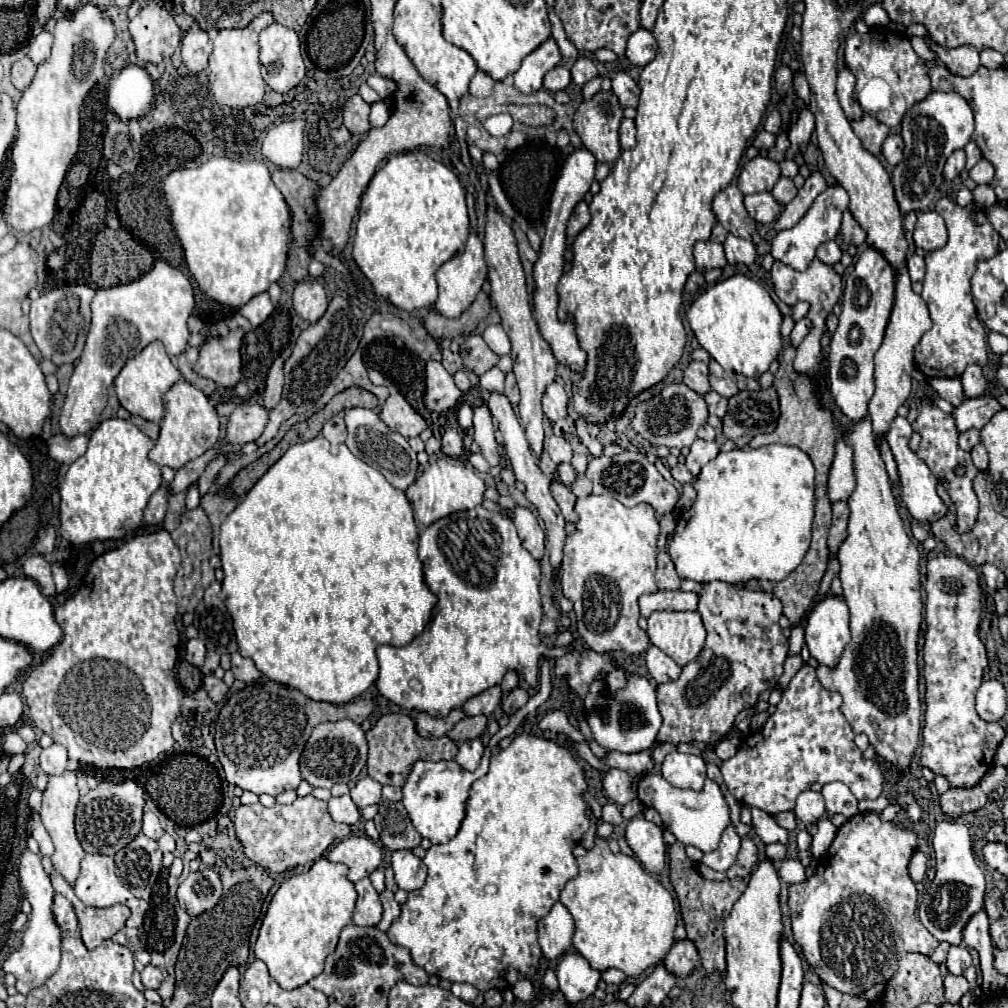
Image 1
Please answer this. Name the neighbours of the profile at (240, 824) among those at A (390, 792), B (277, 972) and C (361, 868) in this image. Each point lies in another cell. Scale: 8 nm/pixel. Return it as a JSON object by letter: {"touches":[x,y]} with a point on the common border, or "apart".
{"A":"apart","B":{"touches":[312,862]},"C":{"touches":[336,843]}}

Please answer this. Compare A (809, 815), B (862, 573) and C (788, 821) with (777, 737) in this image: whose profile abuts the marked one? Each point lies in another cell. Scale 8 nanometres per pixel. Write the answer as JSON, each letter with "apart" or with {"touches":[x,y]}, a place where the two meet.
{"A":{"touches":[797,797]},"B":{"touches":[841,700]},"C":{"touches":[783,811]}}

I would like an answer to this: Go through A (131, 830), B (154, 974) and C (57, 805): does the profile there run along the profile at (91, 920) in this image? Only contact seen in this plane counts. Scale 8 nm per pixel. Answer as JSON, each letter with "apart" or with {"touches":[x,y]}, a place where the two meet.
{"A":"apart","B":"apart","C":{"touches":[59,873]}}

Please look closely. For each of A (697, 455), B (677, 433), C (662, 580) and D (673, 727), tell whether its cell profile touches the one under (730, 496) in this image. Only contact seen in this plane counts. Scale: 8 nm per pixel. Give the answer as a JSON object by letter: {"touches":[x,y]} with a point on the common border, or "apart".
{"A":{"touches":[705,464]},"B":"apart","C":{"touches":[673,564]},"D":{"touches":[724,581]}}

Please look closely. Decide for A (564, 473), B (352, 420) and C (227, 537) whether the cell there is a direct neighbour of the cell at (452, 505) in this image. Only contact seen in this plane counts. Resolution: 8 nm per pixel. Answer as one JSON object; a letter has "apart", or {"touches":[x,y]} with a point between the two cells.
{"A":"apart","B":{"touches":[413,481]},"C":{"touches":[412,509]}}

